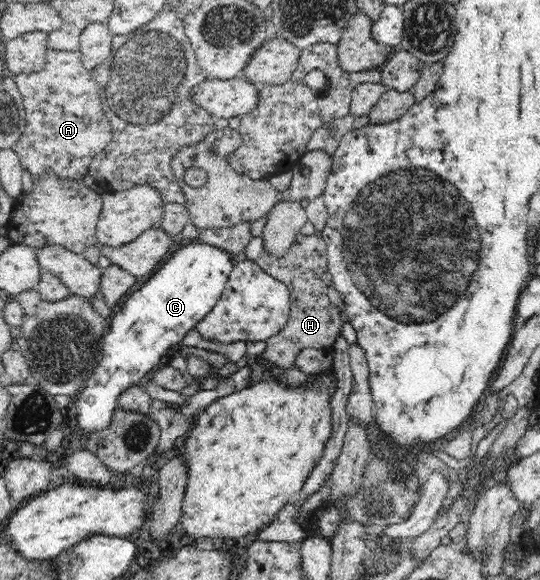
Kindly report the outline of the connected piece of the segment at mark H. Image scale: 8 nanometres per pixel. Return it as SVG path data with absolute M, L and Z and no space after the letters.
M300 233L285 256L276 258L263 254L257 259L257 264L264 272L287 285L291 296L291 313L284 329L265 341L265 350L258 356L264 363L272 366L257 365L254 361L255 357L251 357L248 387L268 378L274 378L280 384L289 386L286 377L275 372L275 368L284 370L297 368L296 357L303 349L314 347L314 349L330 351L336 338L340 337L343 326L340 318L342 315L336 305L328 299L328 287L320 278L327 271L326 249L327 245L320 235L305 236Z

